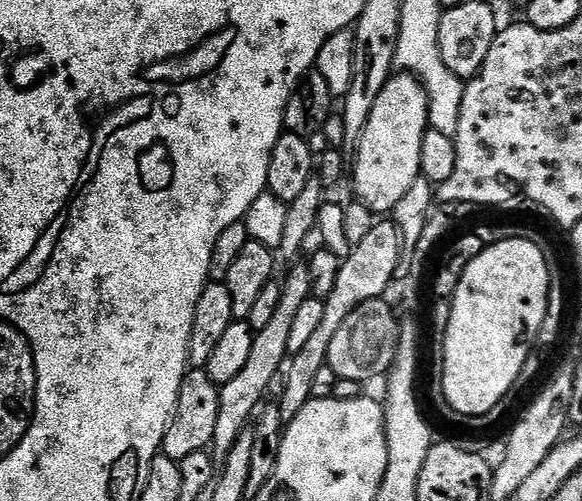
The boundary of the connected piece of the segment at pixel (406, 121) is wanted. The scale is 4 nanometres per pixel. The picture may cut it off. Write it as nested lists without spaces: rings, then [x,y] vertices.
[[[393,73],[382,92],[378,92],[378,100],[374,100],[374,112],[370,112],[360,145],[354,150],[356,167],[350,170],[355,197],[370,208],[373,215],[391,215],[416,178],[421,177],[422,136],[429,128],[428,94],[424,86],[412,74]]]

